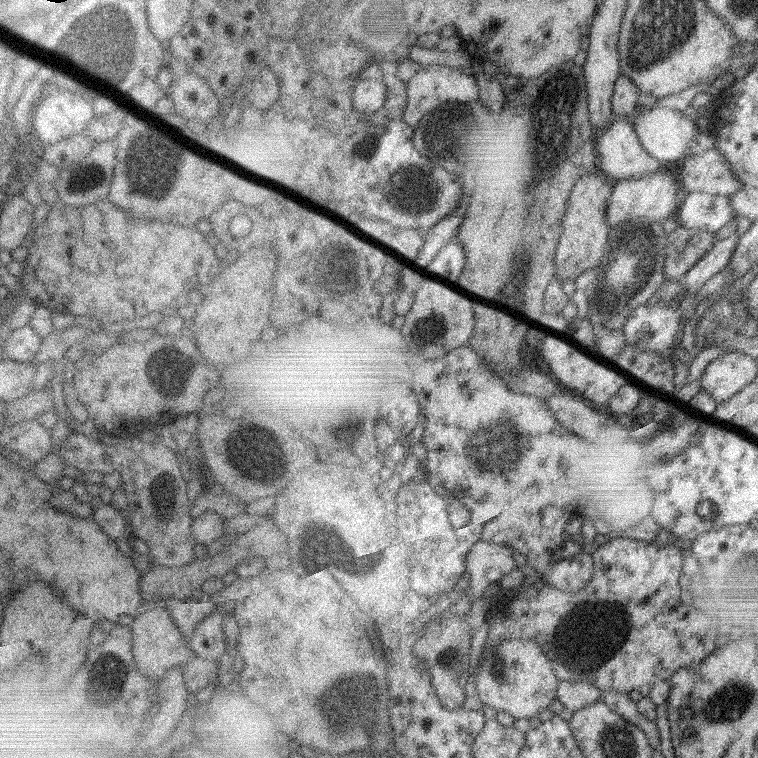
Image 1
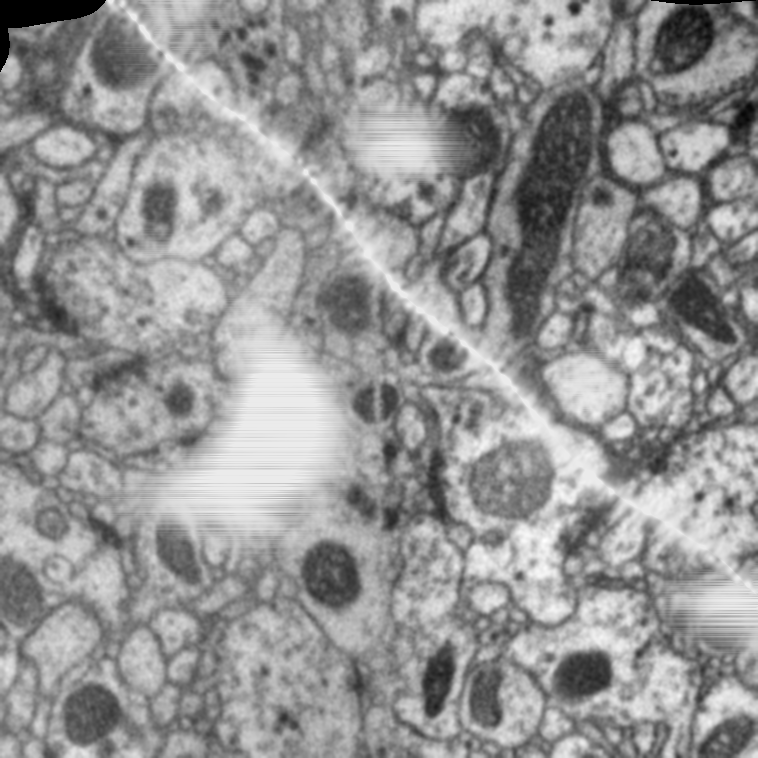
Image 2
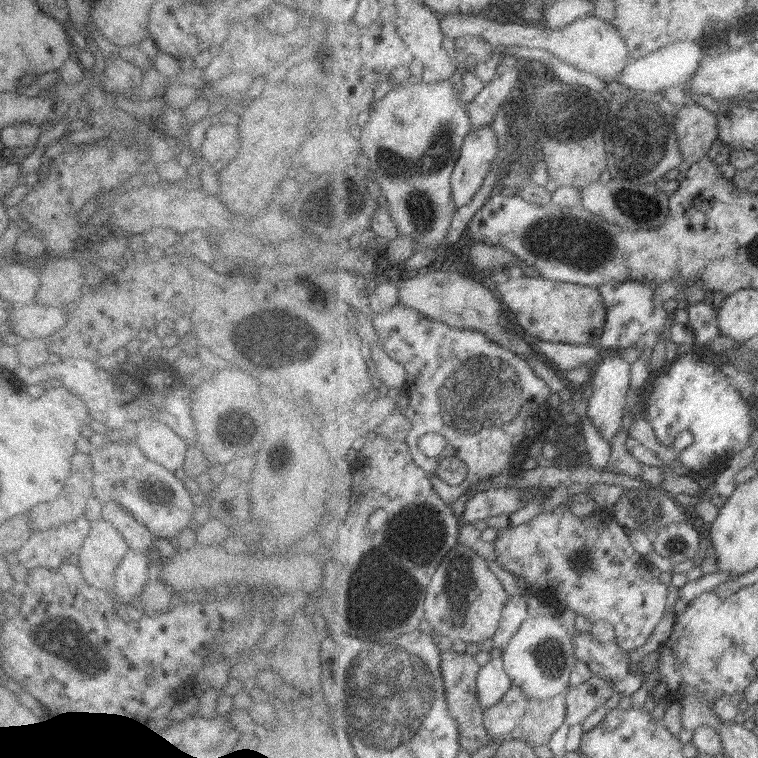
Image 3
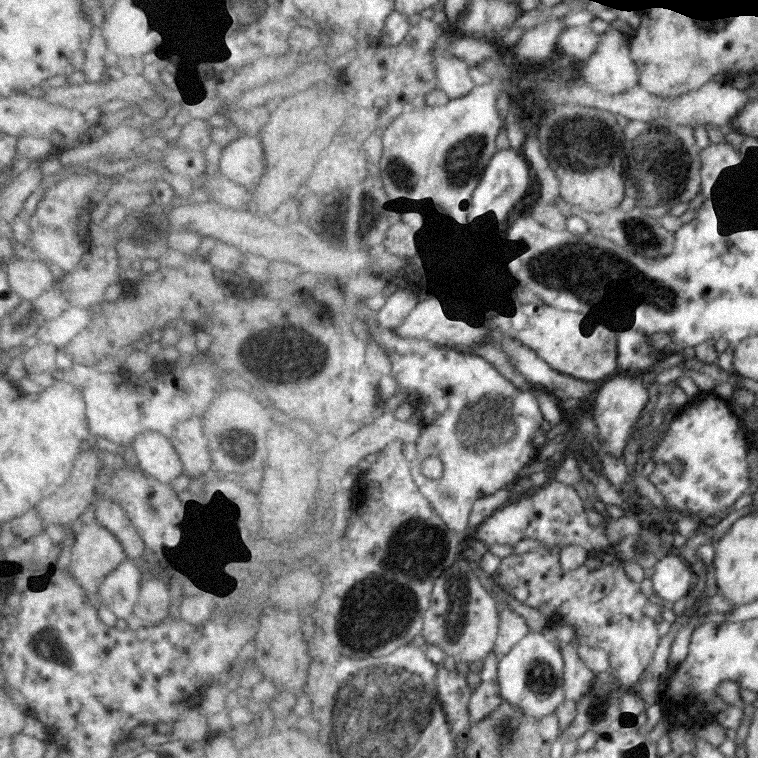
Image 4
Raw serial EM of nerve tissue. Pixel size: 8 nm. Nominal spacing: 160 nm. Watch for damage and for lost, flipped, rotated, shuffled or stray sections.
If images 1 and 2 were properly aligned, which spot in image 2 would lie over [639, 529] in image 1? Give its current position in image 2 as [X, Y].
[619, 578]

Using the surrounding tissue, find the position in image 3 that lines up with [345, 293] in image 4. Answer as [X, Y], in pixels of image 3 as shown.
[336, 270]

